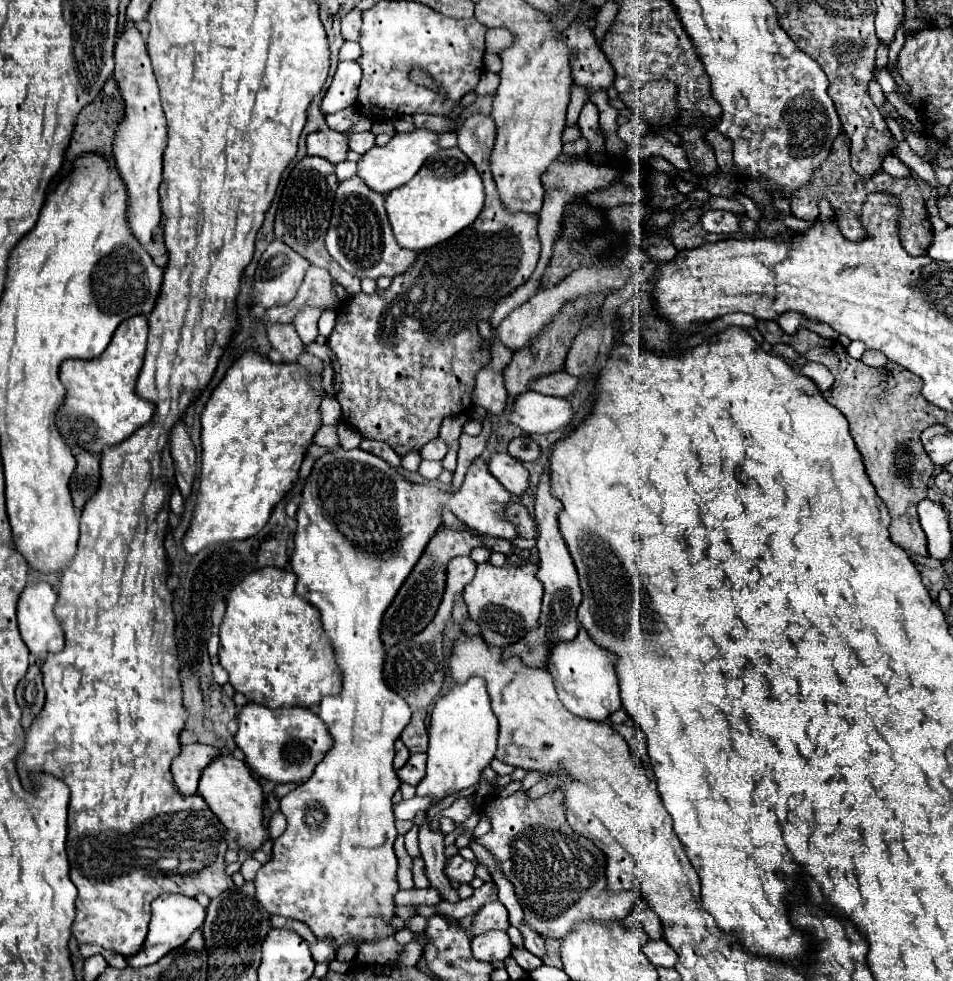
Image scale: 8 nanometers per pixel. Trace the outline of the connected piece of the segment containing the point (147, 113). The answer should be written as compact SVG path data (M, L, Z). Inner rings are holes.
M125 22L125 32L115 46L115 78L125 98L125 118L115 134L115 164L127 190L127 226L139 244L145 246L153 240L161 220L157 188L161 184L161 158L167 144L167 120L161 110L147 46L133 22Z

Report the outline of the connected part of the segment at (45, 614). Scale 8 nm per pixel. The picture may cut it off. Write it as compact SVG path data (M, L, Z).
M47 582L29 584L29 586L25 586L25 590L19 596L17 620L19 620L21 638L27 644L27 648L31 650L31 654L35 654L35 656L47 654L47 652L59 652L65 646L63 624L61 624L61 620L57 620L57 616L53 612L55 604L57 604L57 594L51 588L51 584L47 584Z

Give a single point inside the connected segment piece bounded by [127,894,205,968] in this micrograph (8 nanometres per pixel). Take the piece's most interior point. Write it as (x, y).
(175, 917)

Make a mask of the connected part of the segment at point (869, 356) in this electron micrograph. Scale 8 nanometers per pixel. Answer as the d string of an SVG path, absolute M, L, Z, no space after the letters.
M865 350L865 354L863 354L863 358L861 358L867 366L883 366L885 364L885 356L883 356L883 352L871 352L871 350Z

